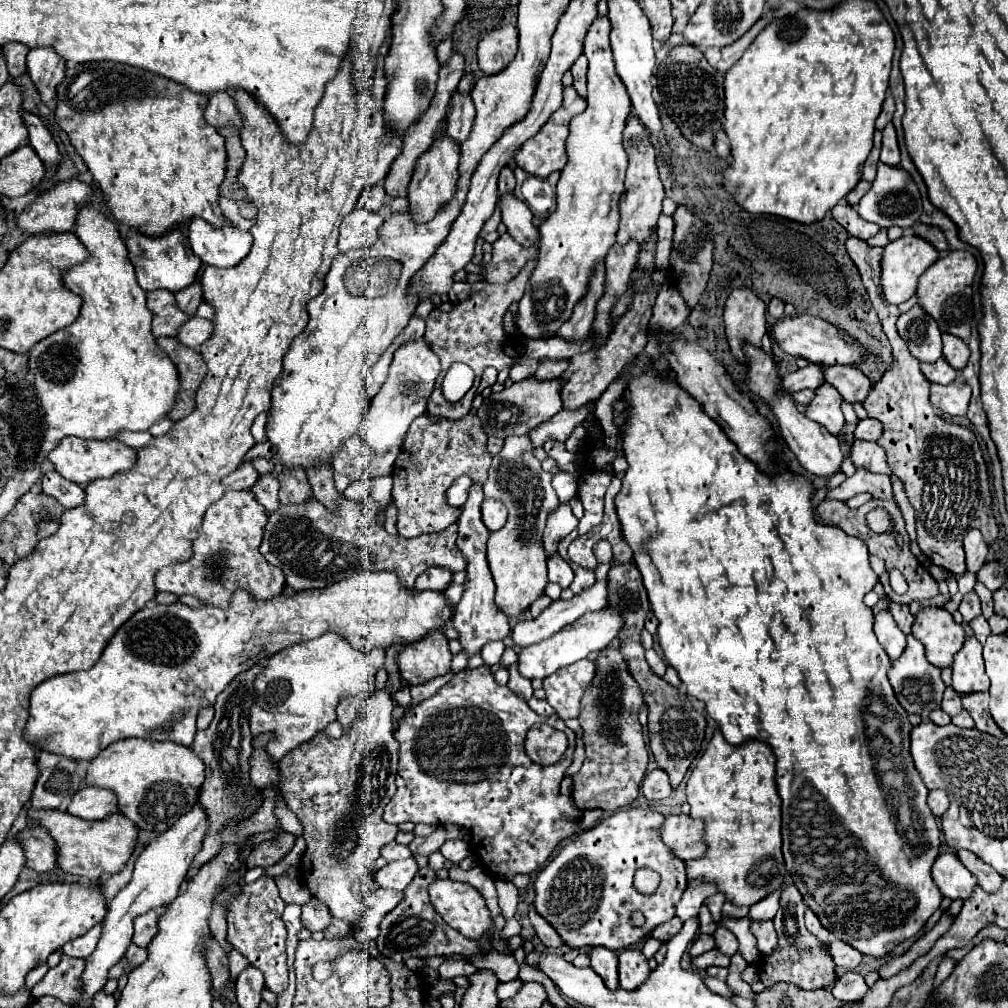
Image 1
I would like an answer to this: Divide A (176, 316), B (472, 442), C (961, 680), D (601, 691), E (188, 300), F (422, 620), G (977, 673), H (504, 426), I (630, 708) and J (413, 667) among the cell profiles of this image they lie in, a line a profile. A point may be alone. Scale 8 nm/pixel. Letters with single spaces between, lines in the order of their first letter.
A
B
C G
D I
E
F
H
J

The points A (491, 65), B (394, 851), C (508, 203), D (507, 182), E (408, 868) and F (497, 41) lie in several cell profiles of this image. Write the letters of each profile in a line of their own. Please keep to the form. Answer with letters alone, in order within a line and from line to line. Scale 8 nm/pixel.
A F
B
C
D
E

